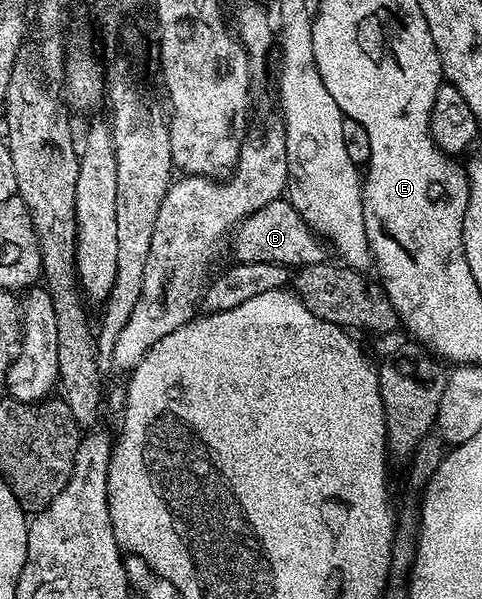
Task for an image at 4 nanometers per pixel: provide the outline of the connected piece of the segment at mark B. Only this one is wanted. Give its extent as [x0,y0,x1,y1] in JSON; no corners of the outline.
[234,199,328,267]

